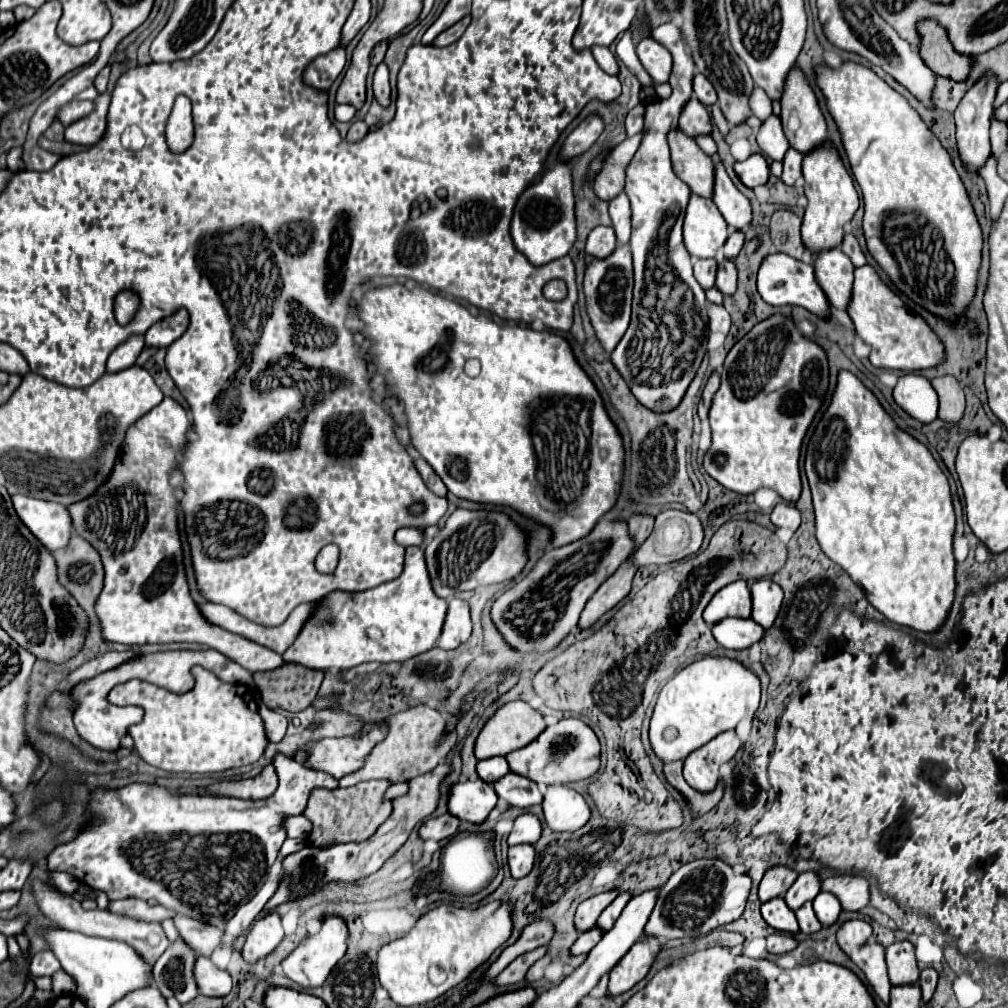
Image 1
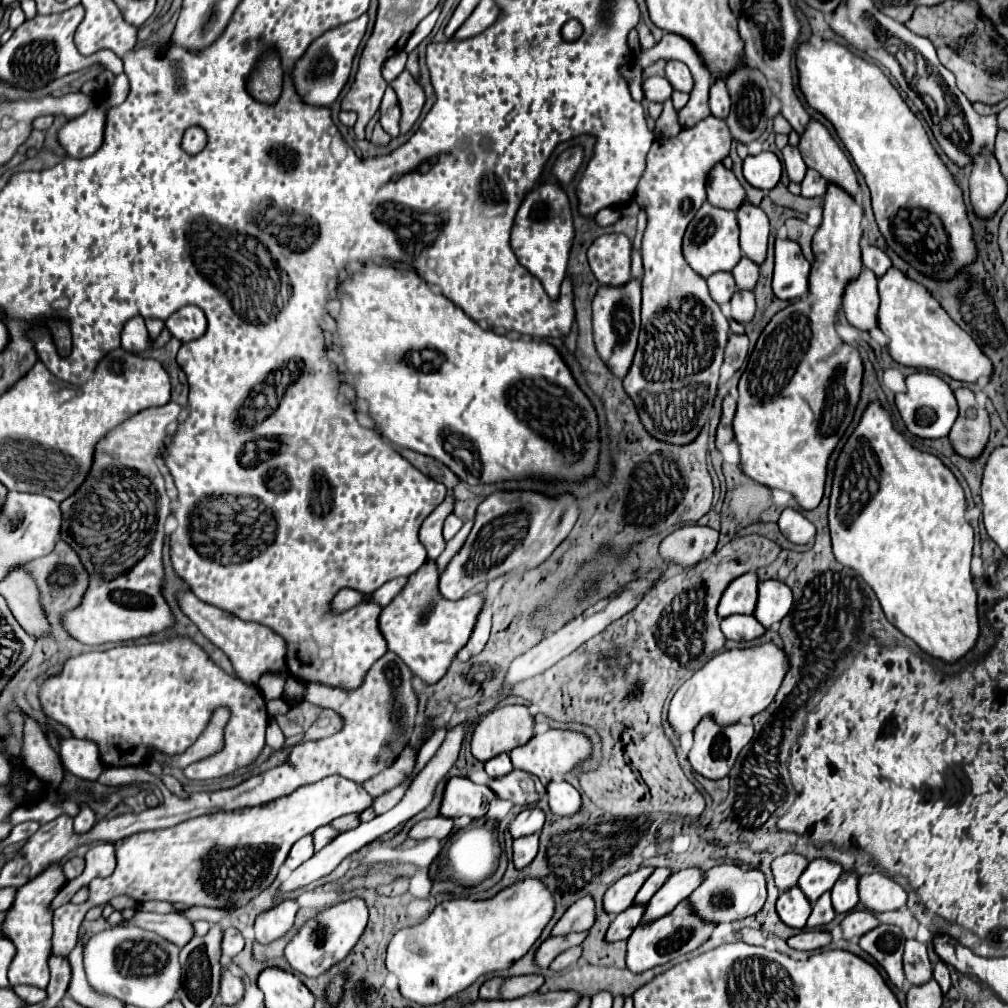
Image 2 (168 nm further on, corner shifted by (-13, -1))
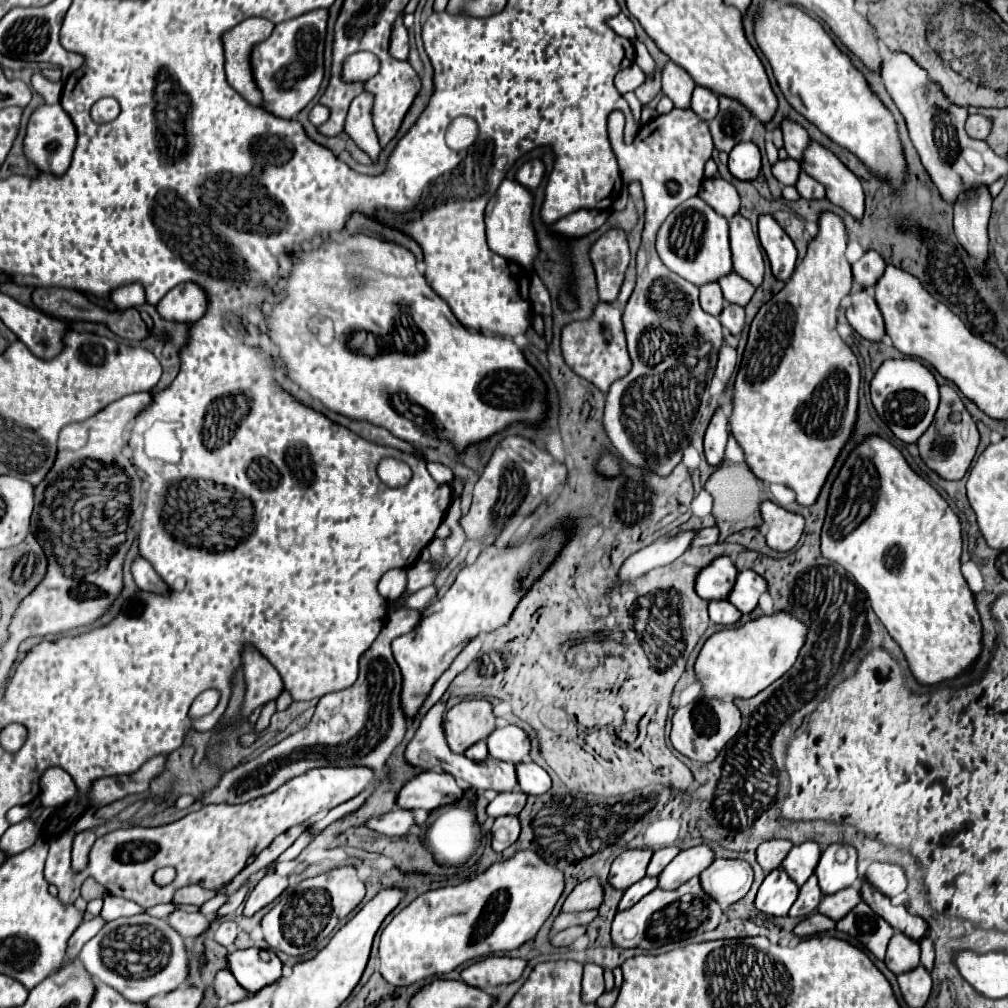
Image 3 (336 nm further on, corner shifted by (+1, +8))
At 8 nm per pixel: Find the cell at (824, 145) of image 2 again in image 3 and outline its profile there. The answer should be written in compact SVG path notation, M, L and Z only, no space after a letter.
M811 141L809 151L805 151L803 171L821 181L827 189L827 199L845 209L857 221L865 213L865 195L861 181L825 147Z

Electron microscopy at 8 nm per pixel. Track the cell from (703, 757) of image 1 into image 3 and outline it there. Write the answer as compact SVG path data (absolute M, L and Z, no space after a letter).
M697 699L685 707L679 707L673 715L673 729L671 729L671 743L673 747L697 763L709 763L717 757L717 753L727 745L729 739L741 727L741 713L735 703L727 703L723 699Z

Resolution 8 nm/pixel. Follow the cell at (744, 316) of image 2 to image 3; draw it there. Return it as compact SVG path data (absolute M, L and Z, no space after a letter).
M725 305L719 321L731 335L741 335L743 325L745 325L745 311L743 311L743 307L729 307L729 305Z

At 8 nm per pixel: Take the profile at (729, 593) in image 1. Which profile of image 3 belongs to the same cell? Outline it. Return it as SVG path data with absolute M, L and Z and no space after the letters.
M721 555L697 573L695 593L707 601L727 599L729 597L727 593L733 589L735 577L737 577L737 569L733 561L727 555Z

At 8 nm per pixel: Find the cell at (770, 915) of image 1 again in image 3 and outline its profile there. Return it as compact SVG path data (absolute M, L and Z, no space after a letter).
M777 867L765 875L755 897L755 907L767 915L787 915L797 899L797 893L797 883L785 873L783 867Z

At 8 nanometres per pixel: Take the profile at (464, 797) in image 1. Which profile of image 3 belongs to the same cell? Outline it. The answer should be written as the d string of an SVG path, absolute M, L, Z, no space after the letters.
M425 771L401 787L397 795L397 805L401 809L433 811L441 805L459 801L461 795L463 789L455 783L455 779L449 773Z

